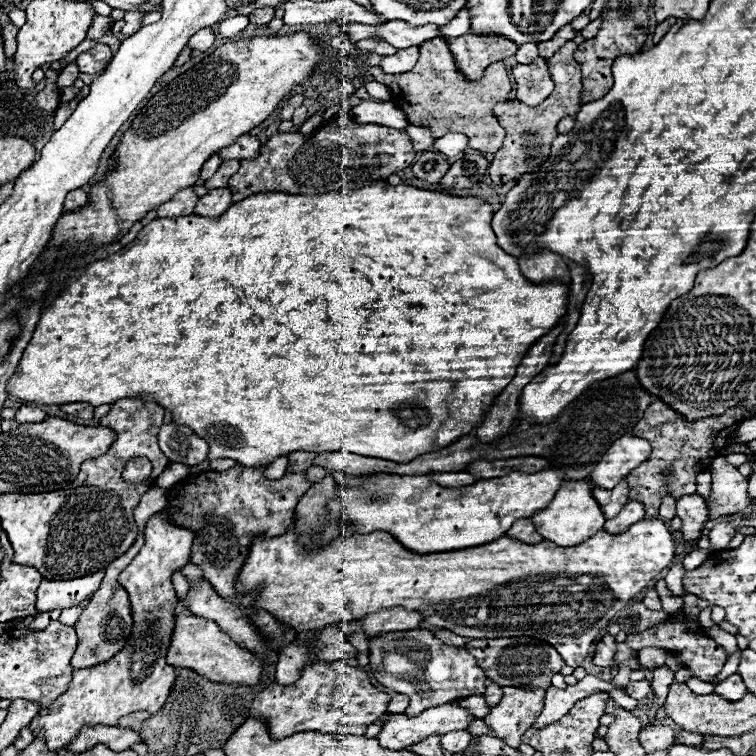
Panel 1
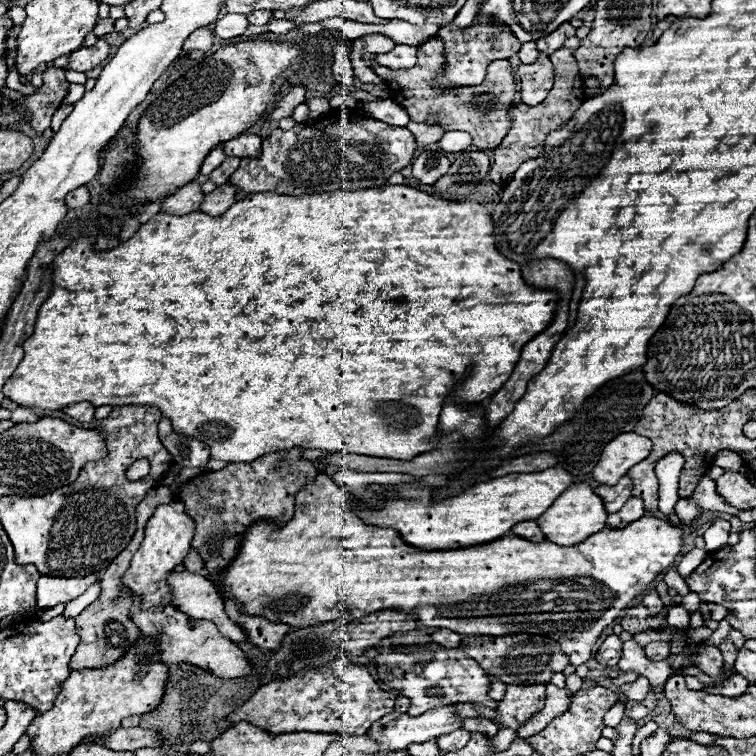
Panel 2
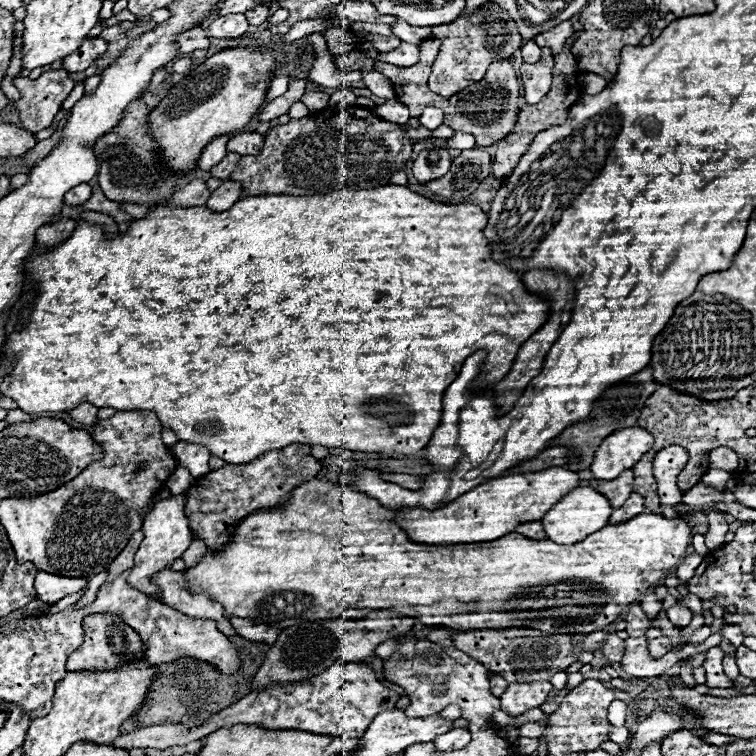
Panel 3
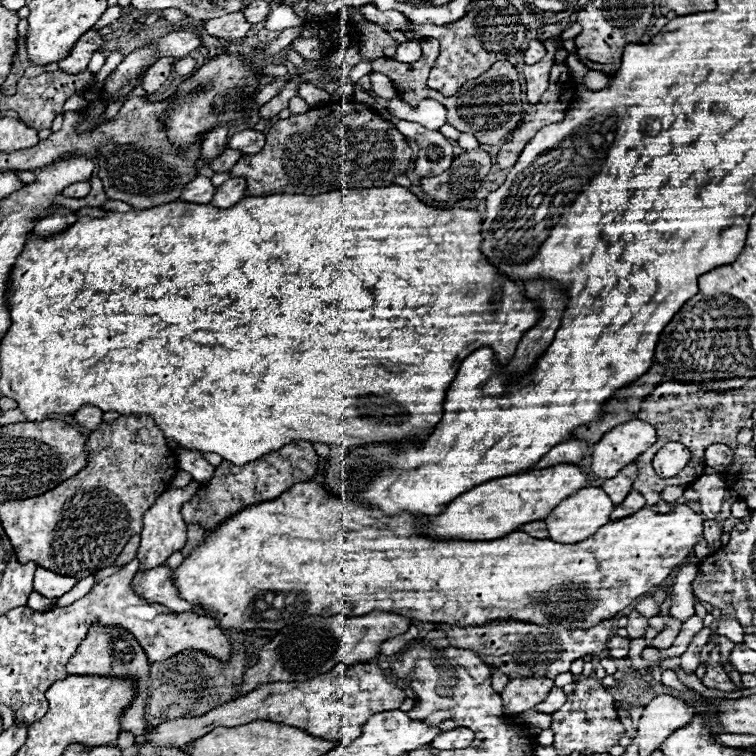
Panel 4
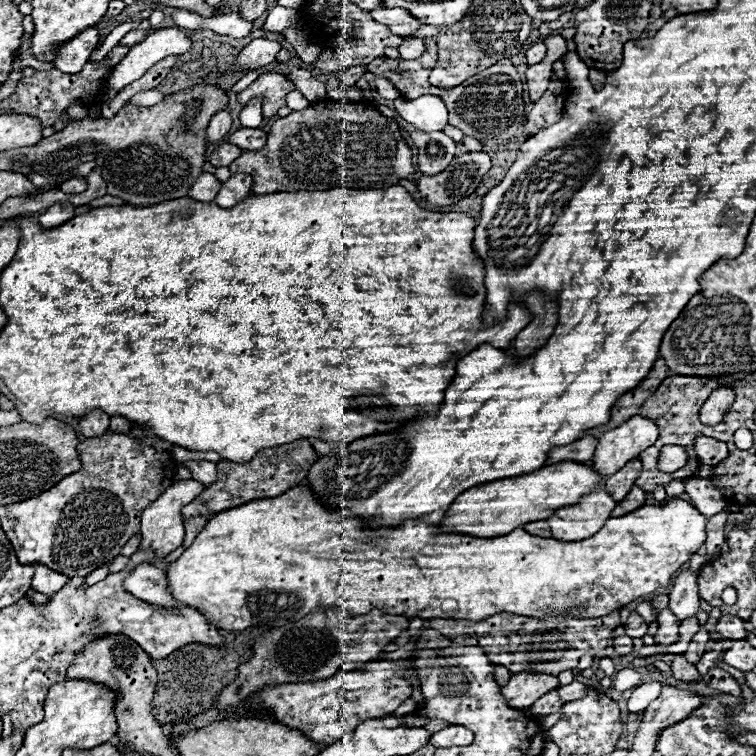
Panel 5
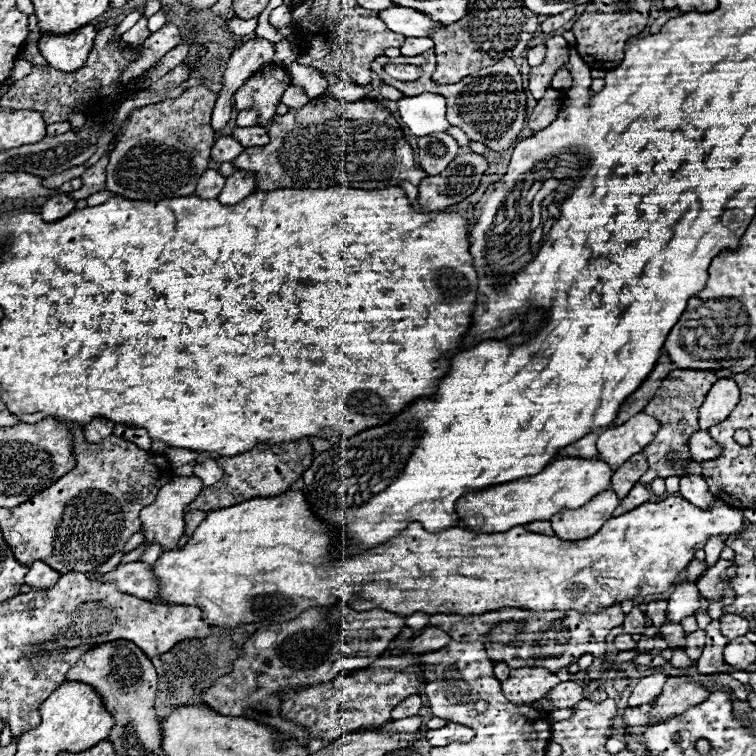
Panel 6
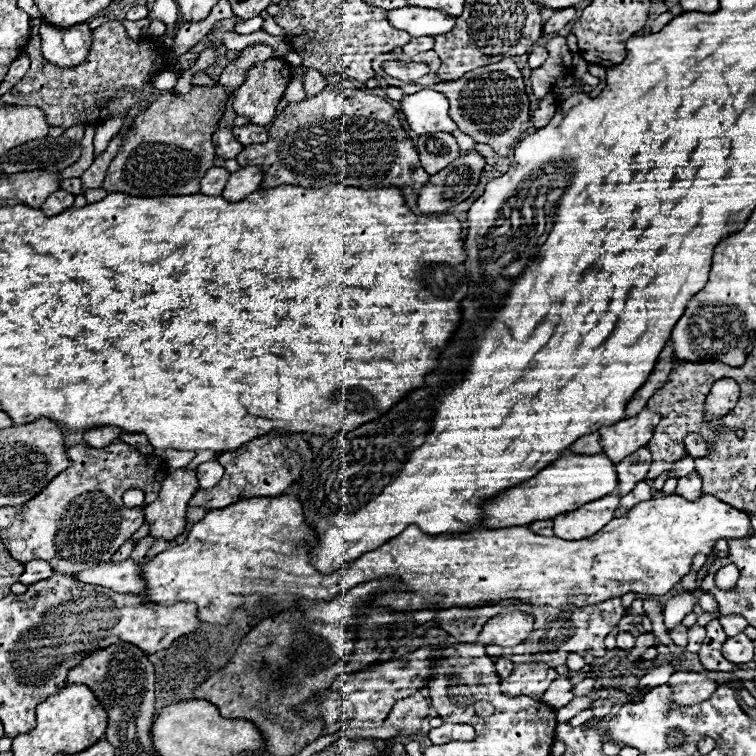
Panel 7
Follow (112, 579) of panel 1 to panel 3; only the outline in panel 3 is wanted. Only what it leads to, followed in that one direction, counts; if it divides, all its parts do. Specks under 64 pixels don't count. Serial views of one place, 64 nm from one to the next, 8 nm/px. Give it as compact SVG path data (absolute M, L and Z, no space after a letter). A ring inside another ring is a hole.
M136 530L136 534L132 534L128 546L126 546L126 548L118 554L118 558L108 566L108 578L106 578L106 582L112 582L114 578L118 578L122 572L126 572L126 570L132 566L132 558L134 558L140 542L142 542L142 530ZM104 612L84 616L82 620L84 628L84 642L82 646L70 654L66 662L68 672L82 672L82 670L112 670L126 666L130 660L142 658L142 642L134 628L130 628L120 616L108 616Z

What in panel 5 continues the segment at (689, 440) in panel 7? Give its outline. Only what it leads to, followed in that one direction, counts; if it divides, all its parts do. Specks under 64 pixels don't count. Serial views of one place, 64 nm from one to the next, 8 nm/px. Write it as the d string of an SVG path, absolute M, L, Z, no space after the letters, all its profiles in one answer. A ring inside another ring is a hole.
M698 438L696 440L696 454L702 464L716 466L720 460L728 458L728 448L724 442L718 442L712 438Z

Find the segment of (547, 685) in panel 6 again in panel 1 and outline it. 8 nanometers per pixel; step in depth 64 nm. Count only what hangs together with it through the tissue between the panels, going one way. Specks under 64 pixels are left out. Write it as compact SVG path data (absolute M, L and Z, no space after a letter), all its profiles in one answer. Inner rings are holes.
M506 686L502 688L502 700L490 708L484 722L492 730L490 736L518 748L522 744L522 734L534 726L542 706L544 690L516 690Z

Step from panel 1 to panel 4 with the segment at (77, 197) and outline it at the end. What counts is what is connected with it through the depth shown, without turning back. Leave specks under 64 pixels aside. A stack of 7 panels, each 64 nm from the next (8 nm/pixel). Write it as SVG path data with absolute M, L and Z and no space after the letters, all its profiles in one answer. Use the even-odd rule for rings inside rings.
M76 182L76 184L70 184L68 188L64 188L62 194L68 198L84 198L88 192L90 192L90 182Z

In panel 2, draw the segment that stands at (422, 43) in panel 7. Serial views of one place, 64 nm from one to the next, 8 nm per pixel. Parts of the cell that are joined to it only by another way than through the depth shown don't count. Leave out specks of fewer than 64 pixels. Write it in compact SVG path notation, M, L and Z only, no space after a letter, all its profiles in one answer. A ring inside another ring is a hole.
M398 44L398 46L394 46L392 52L378 54L376 62L380 66L390 68L390 70L406 70L406 68L412 68L416 64L416 50L418 50L416 46Z

